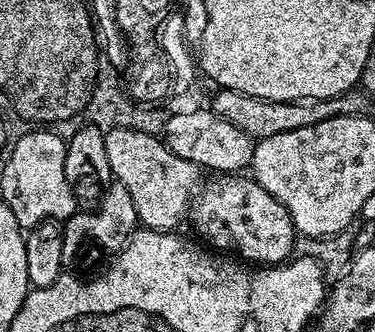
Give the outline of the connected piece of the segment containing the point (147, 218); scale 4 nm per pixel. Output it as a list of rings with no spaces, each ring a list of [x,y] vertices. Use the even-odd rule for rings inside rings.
[[[109,128],[104,141],[115,183],[126,186],[134,202],[137,221],[145,228],[179,229],[180,219],[189,215],[194,193],[201,183],[201,168],[194,162],[178,158],[159,135],[142,130]]]

